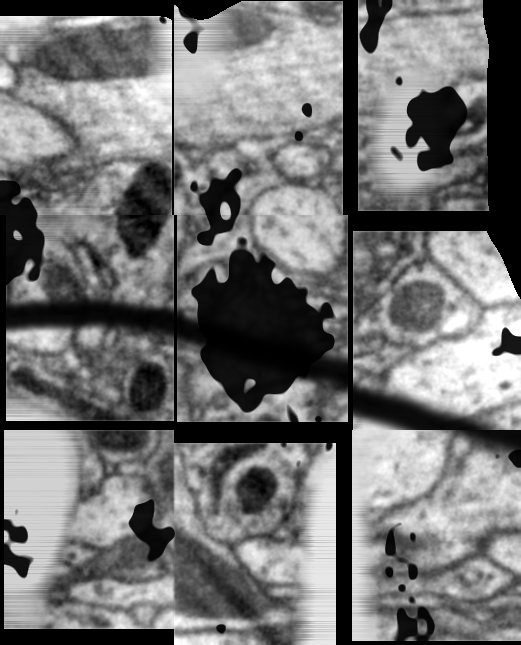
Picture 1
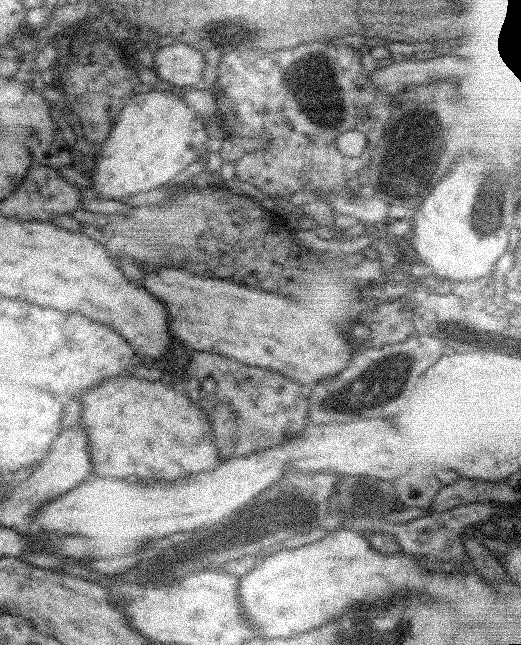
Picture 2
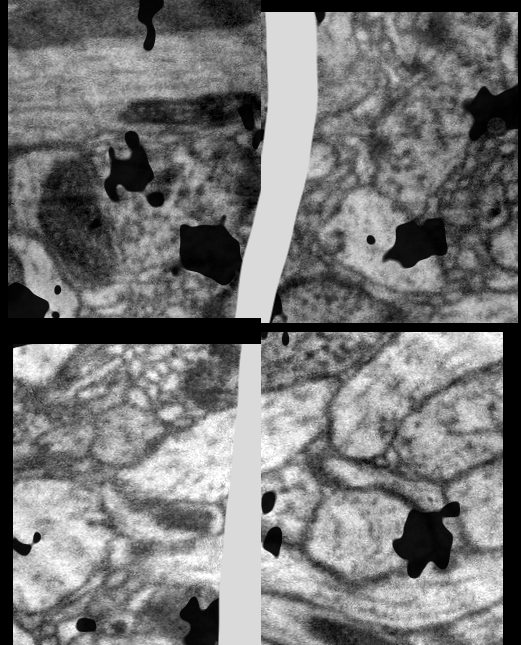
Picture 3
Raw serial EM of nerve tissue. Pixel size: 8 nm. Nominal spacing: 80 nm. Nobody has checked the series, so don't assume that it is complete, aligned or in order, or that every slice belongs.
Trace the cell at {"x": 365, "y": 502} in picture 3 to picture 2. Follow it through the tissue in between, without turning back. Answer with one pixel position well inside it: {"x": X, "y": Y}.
{"x": 141, "y": 429}

